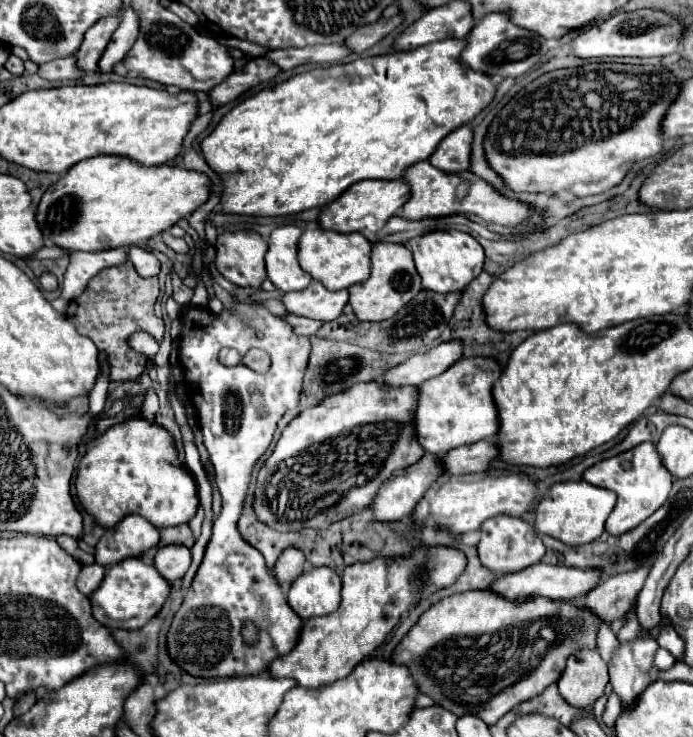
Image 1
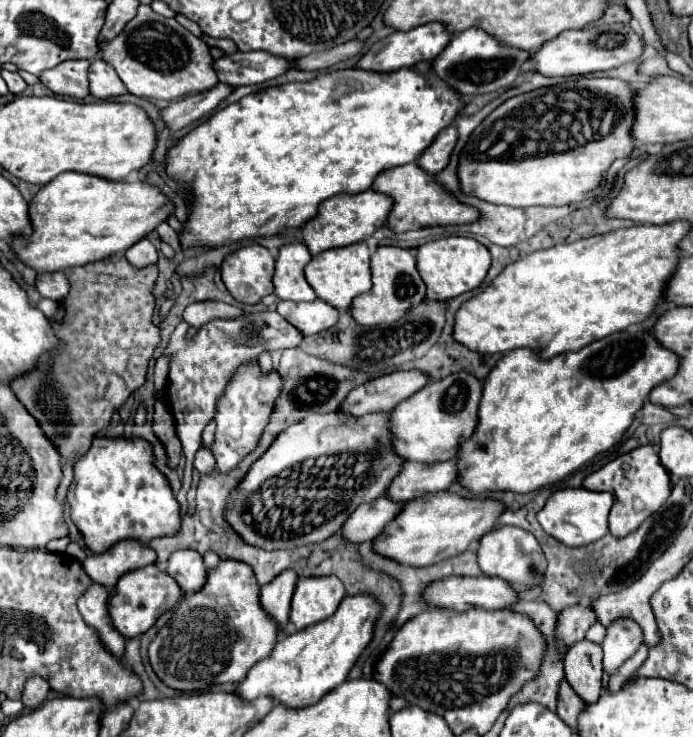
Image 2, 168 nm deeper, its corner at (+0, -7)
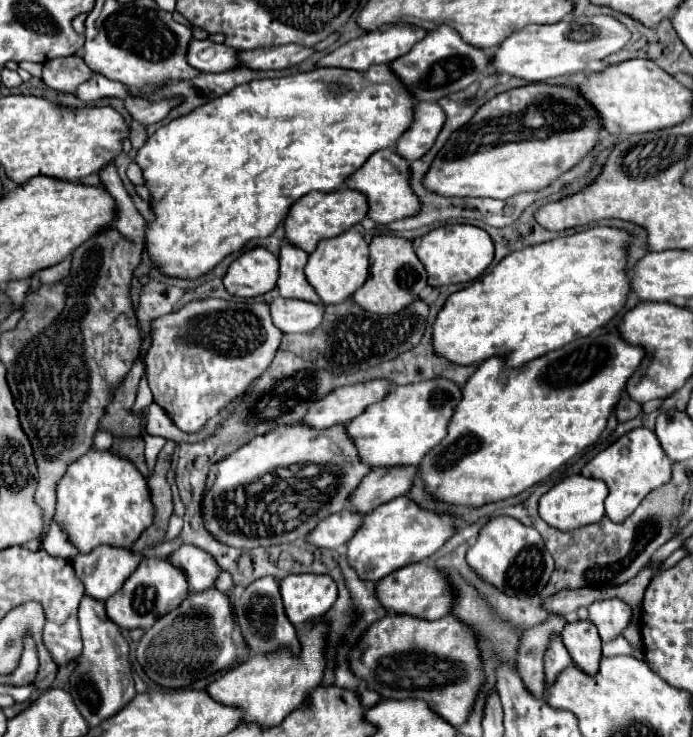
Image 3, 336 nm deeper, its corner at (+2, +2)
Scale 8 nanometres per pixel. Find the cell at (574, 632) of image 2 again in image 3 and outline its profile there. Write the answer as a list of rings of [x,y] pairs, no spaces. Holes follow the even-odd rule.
[[[549,616],[543,624],[527,630],[521,636],[517,656],[515,656],[517,672],[525,688],[537,698],[543,698],[543,692],[545,692],[543,654],[545,654],[545,644],[549,644],[549,632],[561,632],[563,626],[565,626],[565,618]]]

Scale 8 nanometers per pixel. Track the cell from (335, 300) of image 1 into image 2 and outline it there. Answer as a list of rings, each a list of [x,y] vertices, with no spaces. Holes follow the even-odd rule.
[[[315,299],[309,303],[279,301],[277,313],[283,319],[287,319],[291,325],[301,329],[303,335],[313,335],[313,333],[325,331],[331,325],[335,325],[339,319],[339,311],[321,299]]]

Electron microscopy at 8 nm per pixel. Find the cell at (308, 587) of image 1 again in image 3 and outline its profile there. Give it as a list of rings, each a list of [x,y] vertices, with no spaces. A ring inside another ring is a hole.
[[[293,574],[279,582],[285,614],[293,626],[321,618],[337,600],[337,586],[331,576]]]

